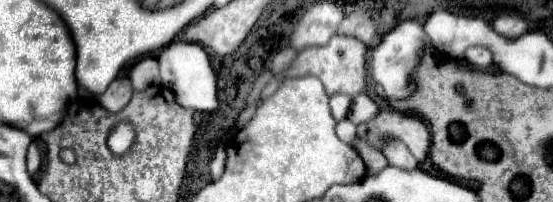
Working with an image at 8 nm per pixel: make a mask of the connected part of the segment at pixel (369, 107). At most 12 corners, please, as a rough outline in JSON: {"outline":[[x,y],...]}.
{"outline":[[368,94],[352,100],[348,118],[354,124],[372,120],[378,106]]}

